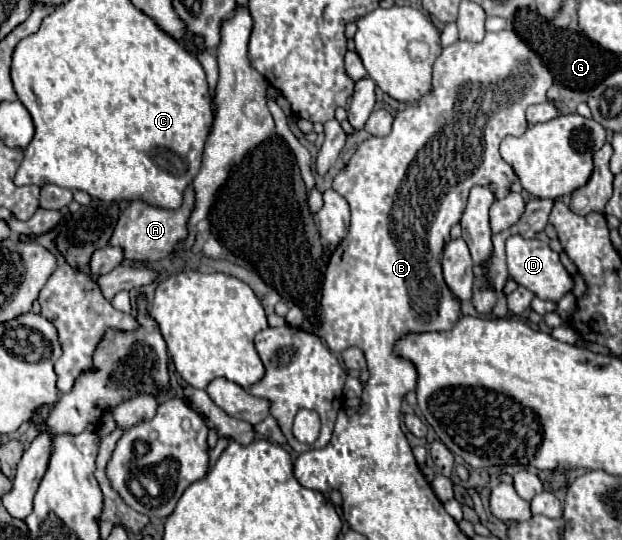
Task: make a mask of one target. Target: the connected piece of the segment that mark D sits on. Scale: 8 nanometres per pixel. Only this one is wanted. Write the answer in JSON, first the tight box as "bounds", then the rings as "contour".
{"bounds":[505,235,573,301],"contour":[[[511,235],[505,241],[507,251],[507,265],[509,265],[509,277],[517,283],[533,291],[537,297],[547,301],[559,301],[567,291],[573,287],[573,279],[565,271],[565,267],[559,261],[559,255],[549,249],[545,241],[539,239],[525,239],[521,235]]]}

